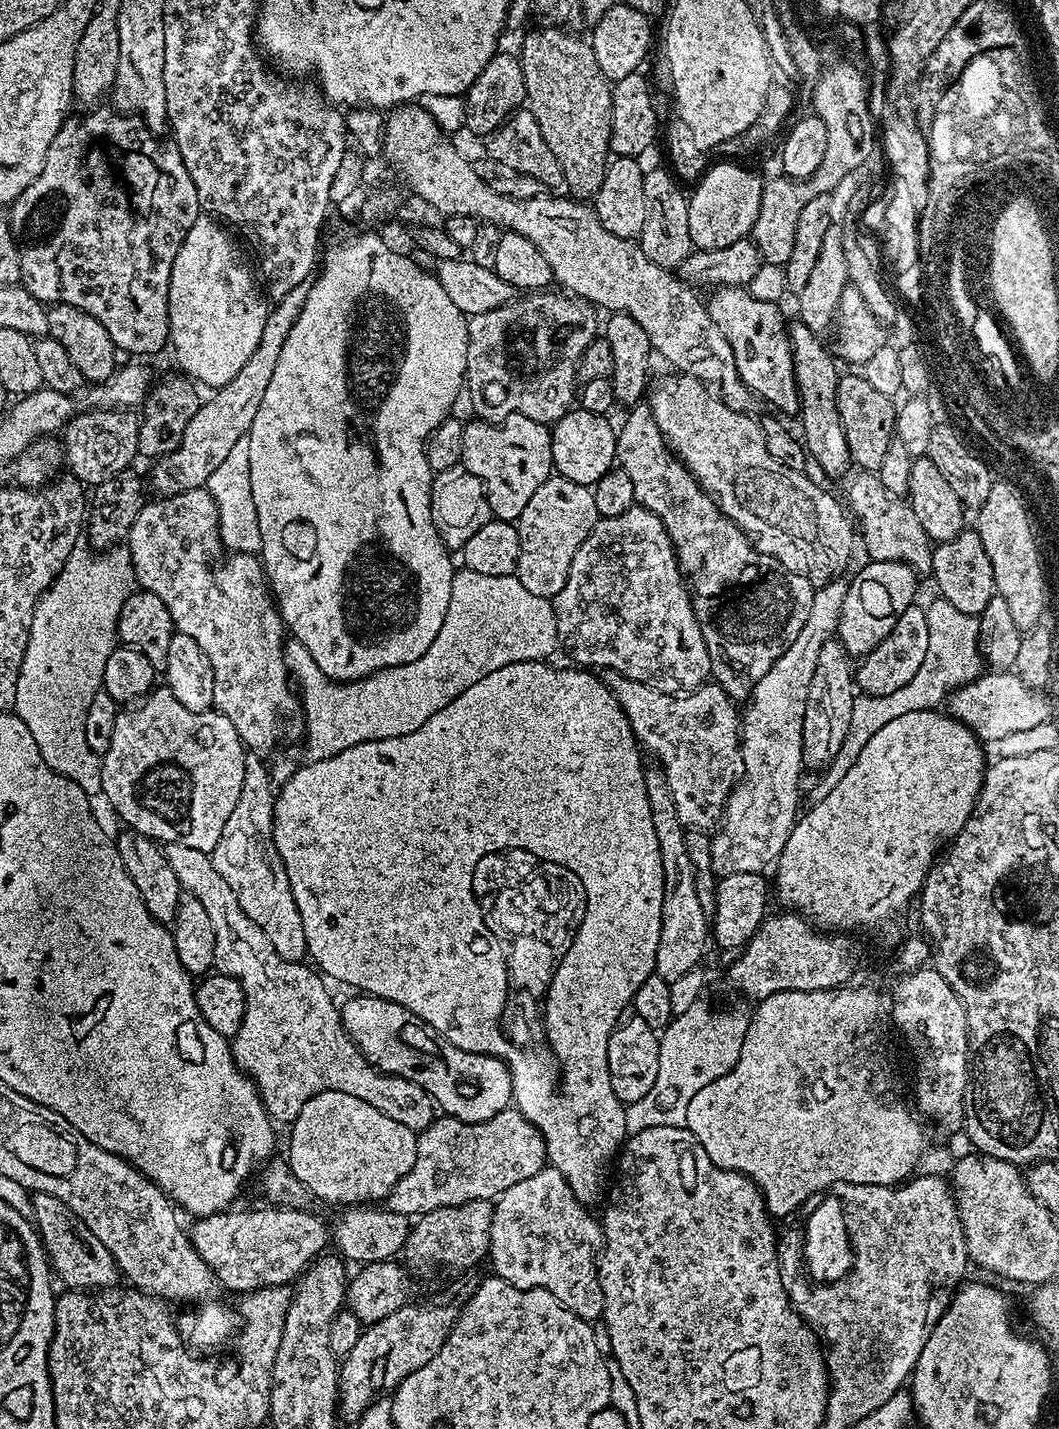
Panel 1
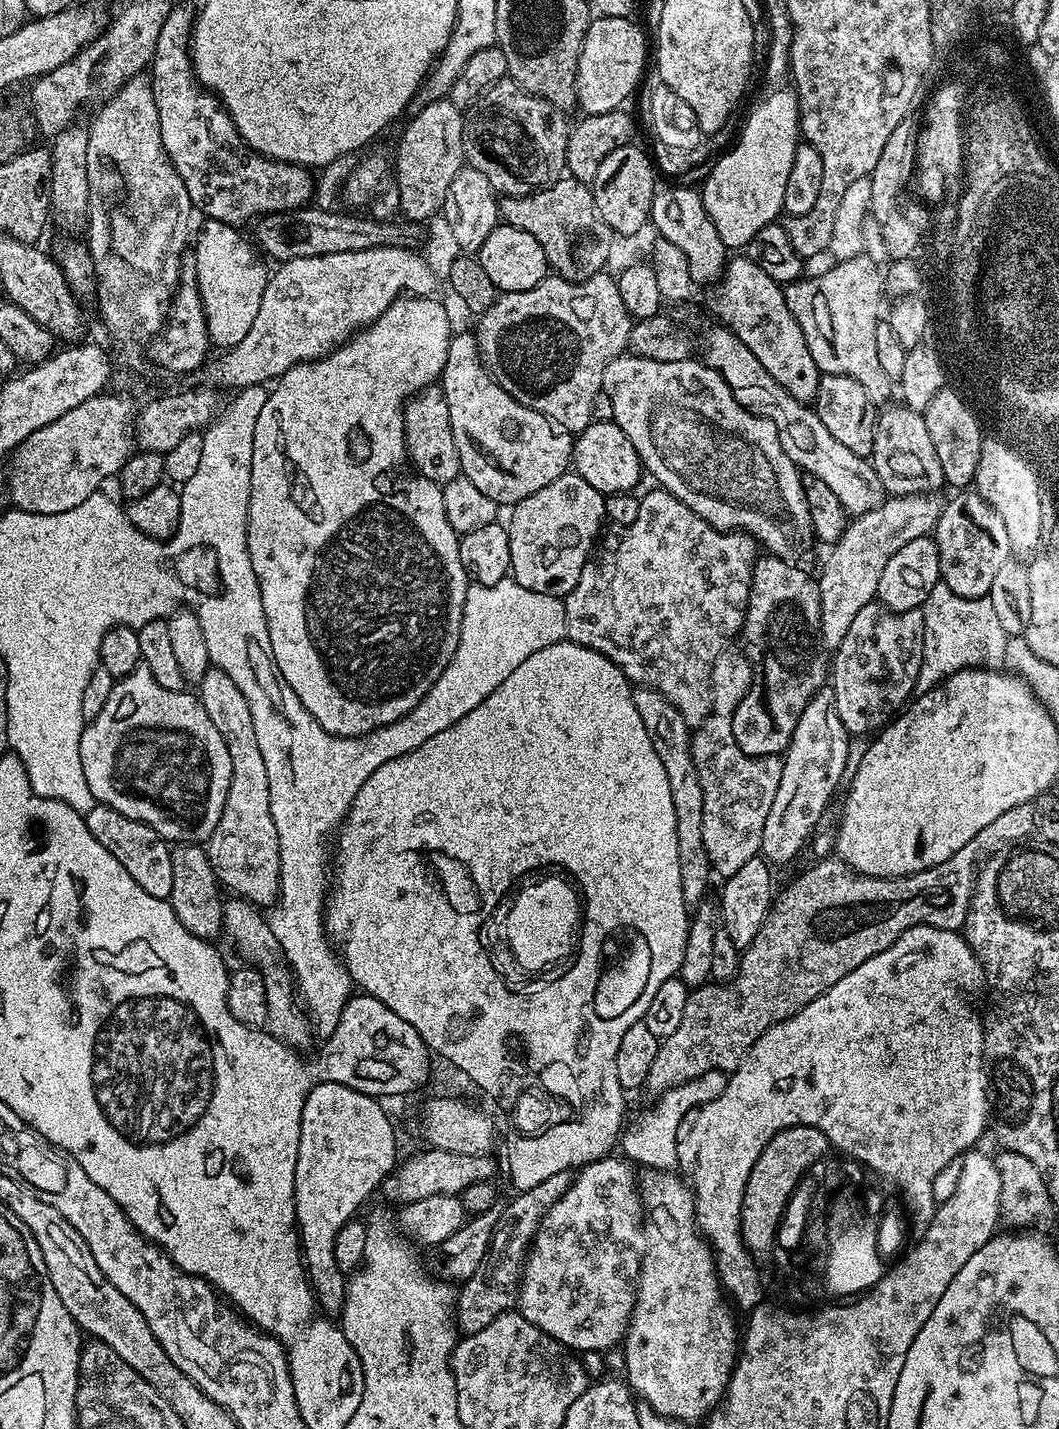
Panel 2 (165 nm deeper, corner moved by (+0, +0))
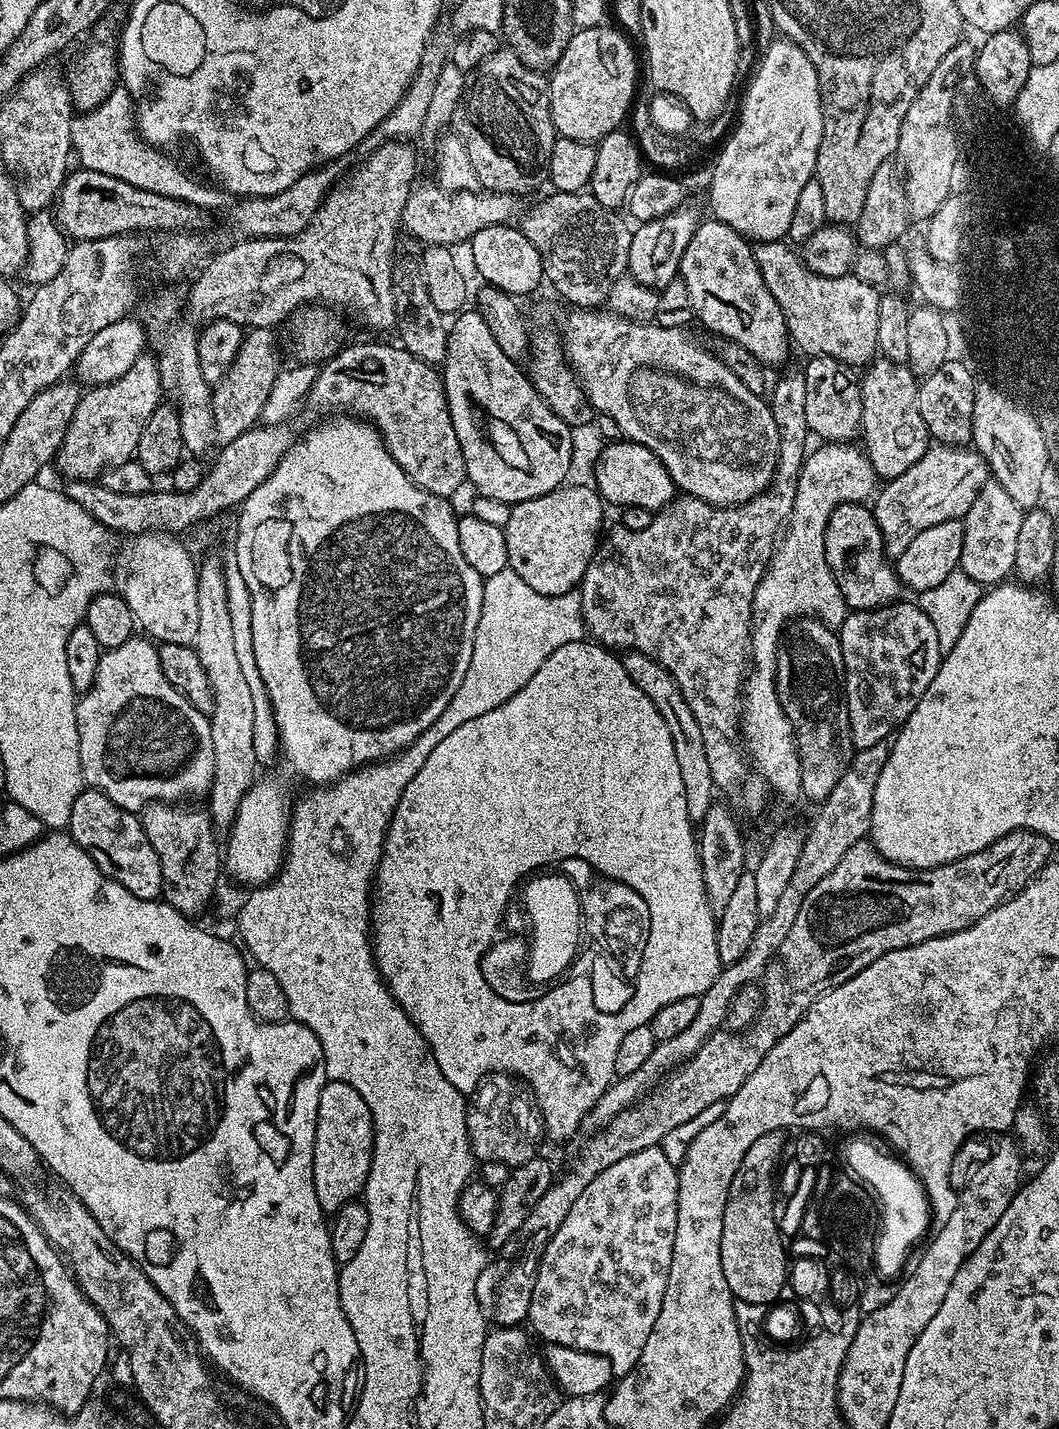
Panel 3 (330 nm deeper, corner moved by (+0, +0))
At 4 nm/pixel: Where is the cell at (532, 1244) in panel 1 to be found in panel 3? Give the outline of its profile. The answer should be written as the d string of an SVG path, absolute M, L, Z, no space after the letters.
M657 1146L638 1150L638 1154L630 1154L626 1158L618 1158L614 1166L606 1166L606 1170L602 1170L602 1174L598 1174L598 1178L594 1178L594 1182L590 1182L586 1190L582 1190L582 1195L574 1202L574 1206L570 1206L570 1214L566 1214L562 1226L558 1226L555 1234L548 1239L548 1245L540 1259L527 1319L527 1323L532 1324L531 1331L537 1337L540 1335L548 1344L561 1344L574 1350L586 1350L604 1356L612 1363L612 1371L617 1377L629 1375L635 1369L646 1346L646 1338L650 1338L650 1330L654 1330L654 1322L662 1310L662 1298L666 1294L670 1262L674 1254L674 1234L678 1226L679 1185L680 1173L677 1165L672 1164L670 1158L666 1158L663 1147Z

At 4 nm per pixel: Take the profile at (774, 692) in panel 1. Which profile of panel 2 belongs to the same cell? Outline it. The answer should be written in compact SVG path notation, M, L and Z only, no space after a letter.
M936 494L922 496L892 496L885 498L874 510L861 516L849 519L843 535L831 545L824 565L818 571L820 586L820 641L825 649L835 650L842 646L845 637L853 624L858 610L876 600L878 581L886 562L914 538L929 535L935 529L942 507L941 497Z

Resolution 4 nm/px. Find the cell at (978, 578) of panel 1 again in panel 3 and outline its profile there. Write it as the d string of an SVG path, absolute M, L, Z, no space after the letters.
M989 478L982 486L982 490L978 494L978 498L974 498L974 506L970 506L970 510L964 517L964 537L962 538L962 554L960 555L959 571L965 572L970 578L974 578L974 582L985 586L995 586L1001 582L1007 581L1014 572L1014 549L1018 546L1018 530L1022 530L1022 518L1024 517L1025 509L1018 506L1018 502L1014 502L1014 498L1010 498L1010 494L1006 494L1006 490L995 478Z

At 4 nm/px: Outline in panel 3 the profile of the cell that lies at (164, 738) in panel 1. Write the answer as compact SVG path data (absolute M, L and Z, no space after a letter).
M136 634L122 642L122 646L101 651L94 686L76 701L76 729L85 785L135 813L147 804L188 802L191 796L207 797L214 782L214 742L210 742L208 722L205 713L194 710L166 682L166 674L162 674L158 662L157 645L151 639Z

